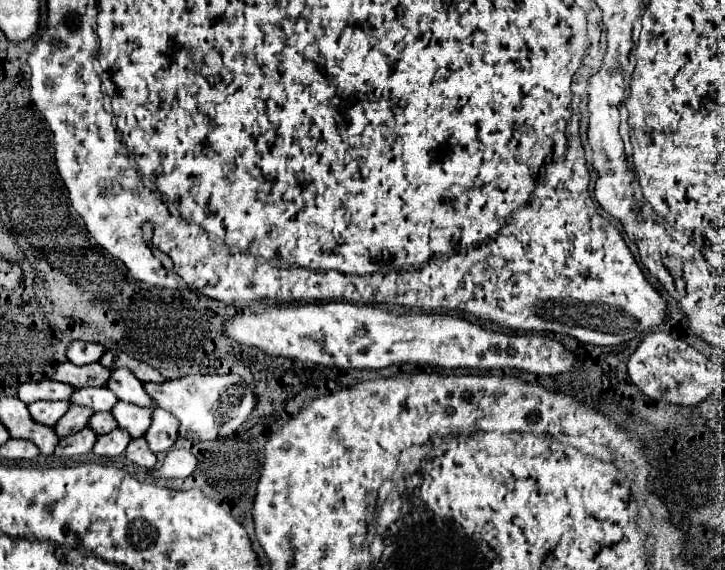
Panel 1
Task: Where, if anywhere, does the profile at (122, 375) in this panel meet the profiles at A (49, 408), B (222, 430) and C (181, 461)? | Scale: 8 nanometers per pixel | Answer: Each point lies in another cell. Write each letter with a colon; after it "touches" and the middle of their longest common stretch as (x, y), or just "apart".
A: apart
B: touches (149, 395)
C: apart

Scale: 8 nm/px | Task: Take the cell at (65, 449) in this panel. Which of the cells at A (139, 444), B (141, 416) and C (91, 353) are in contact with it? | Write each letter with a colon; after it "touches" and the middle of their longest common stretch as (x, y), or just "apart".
A: apart
B: apart
C: apart

